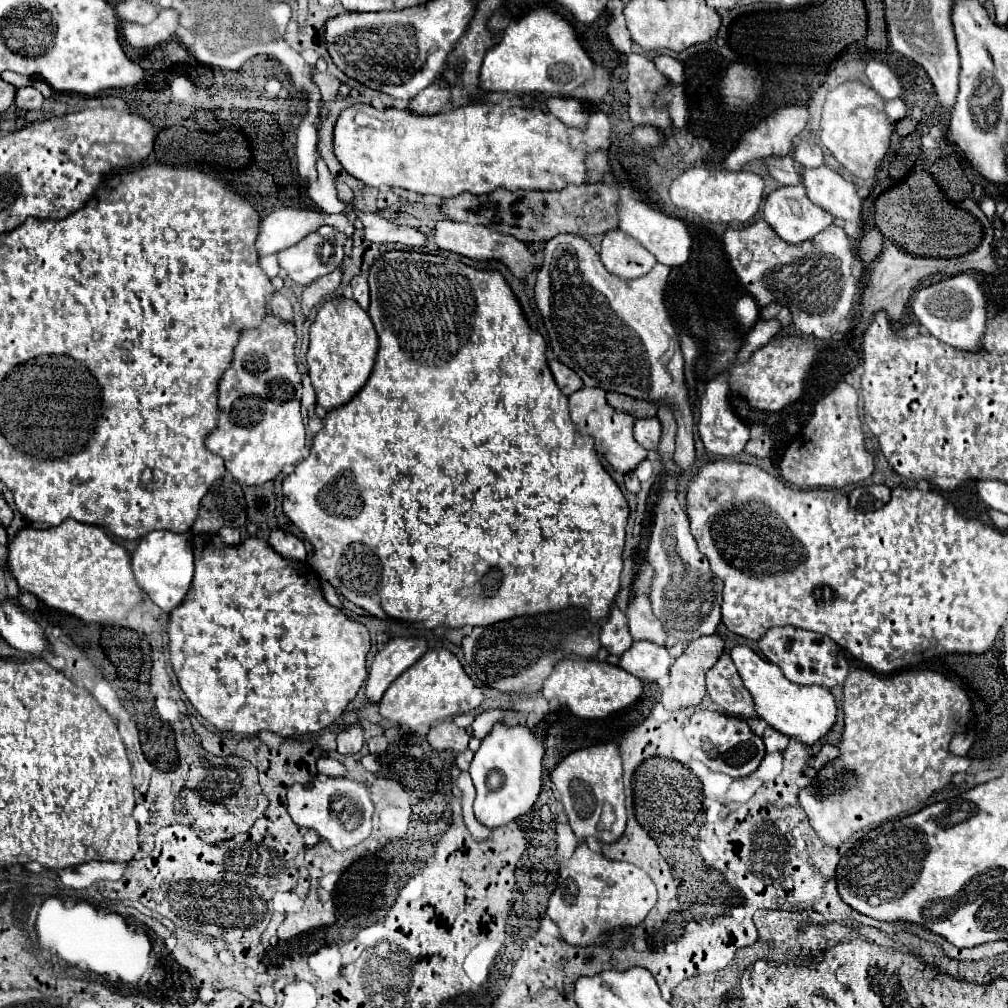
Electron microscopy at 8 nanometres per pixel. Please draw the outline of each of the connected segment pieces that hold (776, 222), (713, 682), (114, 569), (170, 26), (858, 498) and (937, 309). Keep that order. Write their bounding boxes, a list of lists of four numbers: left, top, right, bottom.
[[763,185,833,243],[706,653,757,719],[7,519,148,627],[119,11,179,49],[849,485,891,511],[911,275,987,351]]

